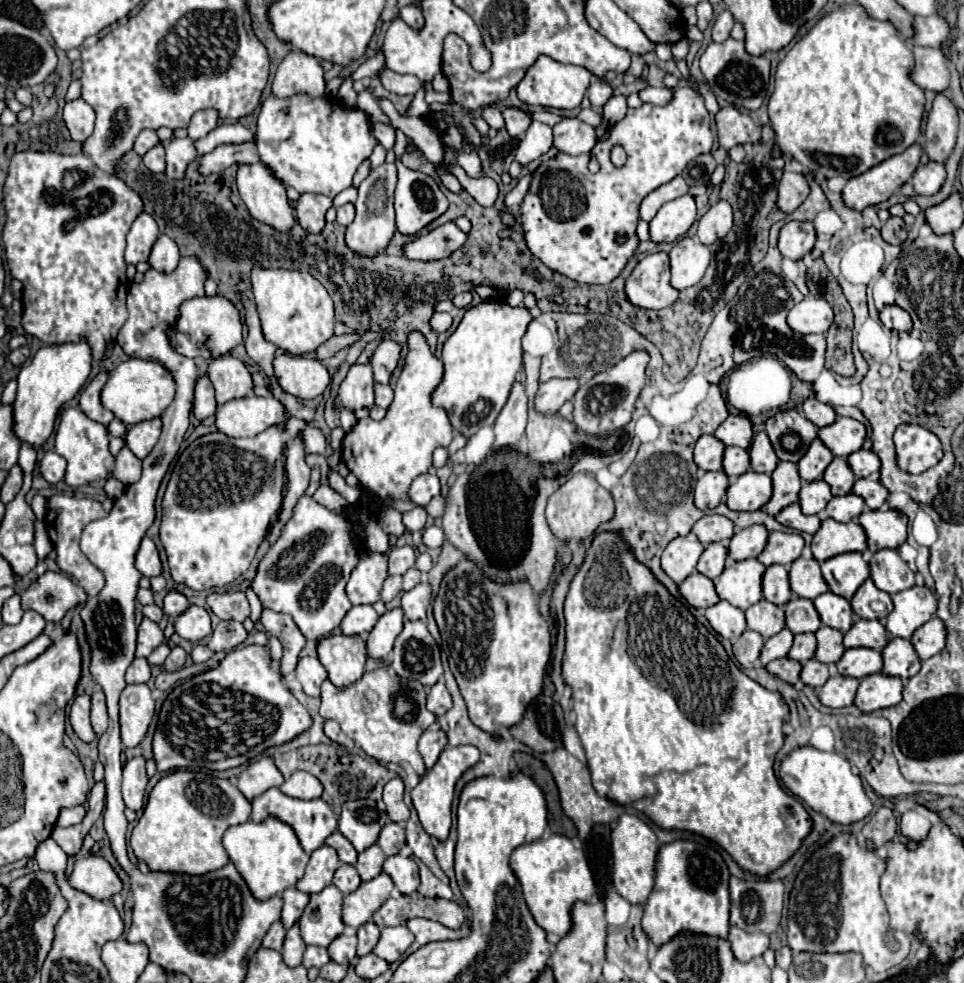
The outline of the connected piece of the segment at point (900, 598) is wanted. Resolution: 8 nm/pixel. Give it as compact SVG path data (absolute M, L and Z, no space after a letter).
M914 585L910 589L904 589L892 595L892 601L894 609L886 617L886 629L892 637L902 639L910 639L920 625L924 625L936 615L938 607L936 595L926 585Z

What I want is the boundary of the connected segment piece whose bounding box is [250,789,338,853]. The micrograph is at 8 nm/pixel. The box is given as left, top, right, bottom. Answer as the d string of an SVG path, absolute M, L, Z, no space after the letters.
M268 789L264 795L260 795L260 797L256 797L252 801L252 815L250 815L250 819L254 823L262 823L268 817L276 817L282 823L290 825L294 829L294 833L296 833L296 837L298 837L298 841L300 841L300 845L302 845L302 849L306 853L312 853L314 849L322 847L324 839L336 829L336 823L338 823L336 815L332 813L330 805L324 799L310 799L310 801L292 799L292 797L284 795L280 789Z

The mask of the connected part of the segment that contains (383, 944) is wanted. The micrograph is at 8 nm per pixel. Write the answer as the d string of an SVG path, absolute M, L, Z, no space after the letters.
M406 925L384 927L382 937L372 953L382 957L388 963L394 963L396 959L400 959L406 953L406 949L412 945L412 941L414 941L414 935L408 931Z

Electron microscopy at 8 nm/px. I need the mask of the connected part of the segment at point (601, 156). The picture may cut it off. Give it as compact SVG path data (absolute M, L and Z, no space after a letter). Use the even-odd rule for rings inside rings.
M676 87L674 97L668 105L642 103L636 109L628 109L626 117L612 125L608 139L598 141L590 153L578 155L578 157L558 153L554 159L542 163L534 171L530 191L522 201L522 225L524 225L526 243L530 251L552 271L558 271L570 279L576 279L580 283L610 283L620 275L620 271L632 257L634 249L638 247L636 223L638 223L640 201L650 191L658 189L660 185L680 175L682 169L696 155L708 153L712 149L712 143L714 143L714 137L710 133L708 109L704 107L702 95L692 87ZM616 143L620 143L628 155L626 165L620 169L610 161L610 149ZM590 155L596 155L600 163L598 173L588 171ZM622 235L626 237L624 243L618 241L618 237Z

